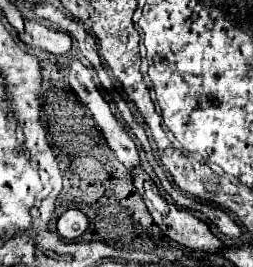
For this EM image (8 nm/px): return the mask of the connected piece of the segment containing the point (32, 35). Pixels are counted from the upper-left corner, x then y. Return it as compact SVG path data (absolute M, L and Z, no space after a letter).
M24 21L24 31L18 35L20 41L46 49L50 53L68 53L72 47L72 39L62 33L62 31L54 31L42 23L36 21Z

